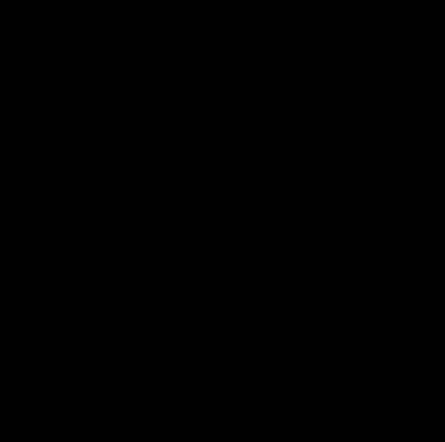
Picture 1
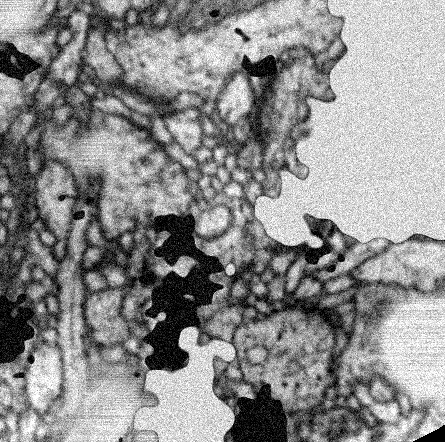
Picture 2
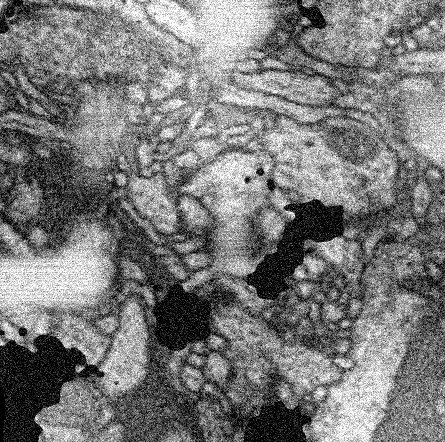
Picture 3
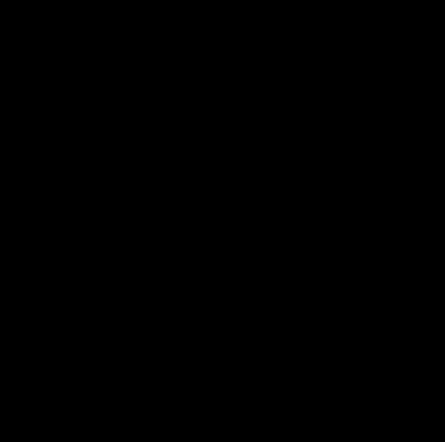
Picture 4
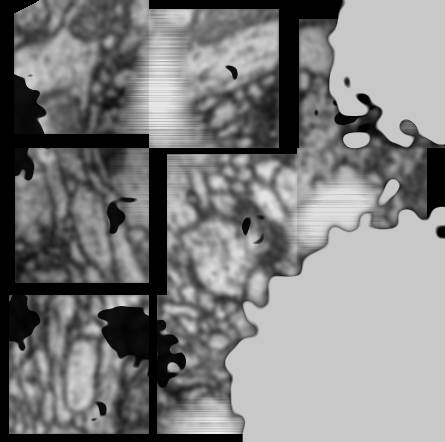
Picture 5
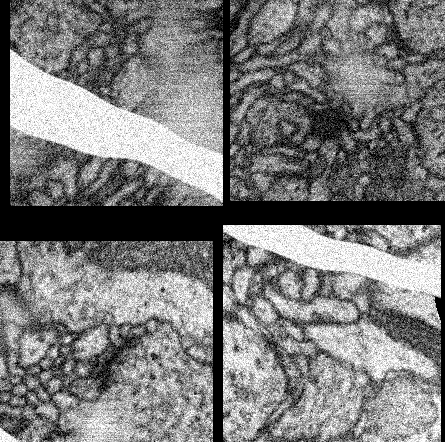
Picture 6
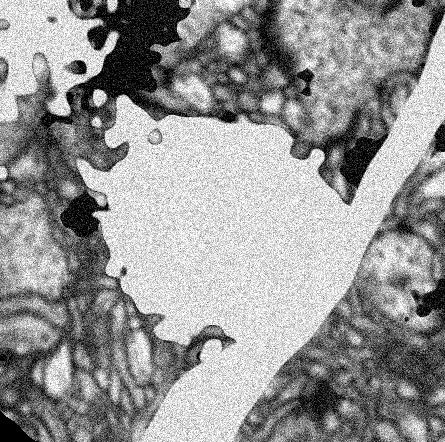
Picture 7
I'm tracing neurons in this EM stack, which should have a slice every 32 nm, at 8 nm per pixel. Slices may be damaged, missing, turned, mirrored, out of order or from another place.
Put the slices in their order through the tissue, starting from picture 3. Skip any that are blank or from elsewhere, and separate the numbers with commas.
3, 5, 7, 6, 2

